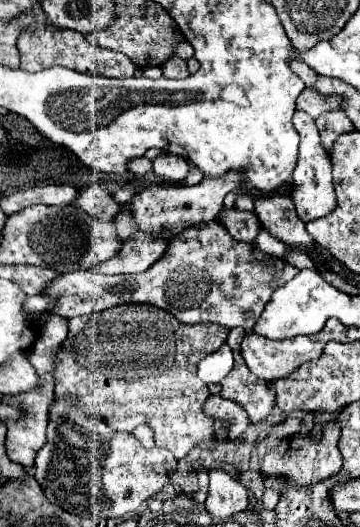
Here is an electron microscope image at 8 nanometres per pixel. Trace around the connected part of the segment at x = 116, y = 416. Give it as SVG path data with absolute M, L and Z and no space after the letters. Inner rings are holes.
M119 305L119 307L111 307L107 309L105 313L95 313L95 315L83 315L83 317L71 317L69 319L69 337L67 341L59 347L57 351L57 365L55 365L55 397L57 399L71 399L75 401L77 405L83 407L85 413L91 413L91 415L101 415L103 419L107 419L107 423L117 429L117 431L127 431L131 433L137 425L149 425L153 431L155 431L155 445L157 447L163 447L163 449L169 449L177 459L183 459L193 447L205 443L207 439L213 439L215 437L215 419L213 417L207 417L203 413L203 405L205 401L211 397L209 393L209 387L197 377L197 363L201 359L205 359L207 355L215 353L227 339L227 329L221 327L221 325L213 325L213 323L197 323L197 325L183 325L179 323L173 315L169 313L163 313L159 309L151 309L147 305Z

